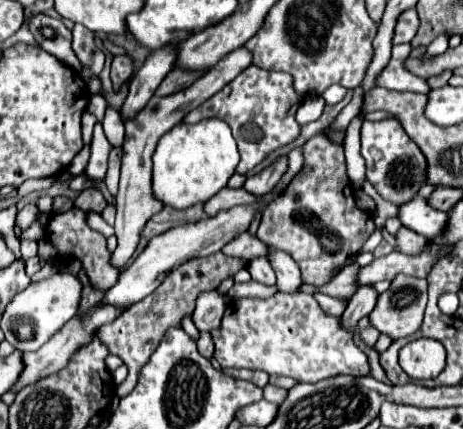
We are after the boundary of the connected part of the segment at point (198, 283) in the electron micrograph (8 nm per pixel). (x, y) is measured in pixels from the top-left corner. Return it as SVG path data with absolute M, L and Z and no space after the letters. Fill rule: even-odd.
M214 253L210 257L200 257L200 259L190 259L182 263L178 269L170 271L162 285L150 293L146 299L134 303L130 309L126 309L114 323L102 325L96 337L106 343L110 355L116 355L122 359L122 363L128 367L128 377L124 383L118 385L118 397L126 397L138 383L138 371L146 365L154 349L160 345L162 337L170 327L180 327L182 319L186 315L194 313L196 297L202 291L214 291L218 285L236 275L240 269L244 269L248 263L244 259L228 257L224 253Z

